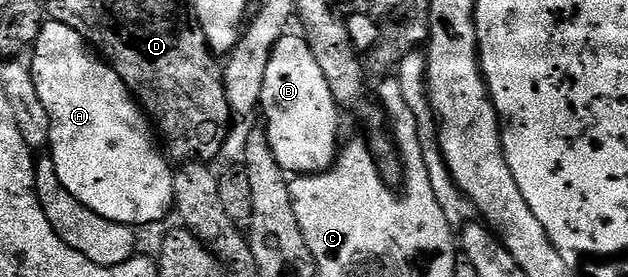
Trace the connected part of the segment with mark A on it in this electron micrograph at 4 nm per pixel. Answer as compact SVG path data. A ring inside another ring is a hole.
M45 19L30 49L31 56L34 86L48 115L46 148L54 162L54 170L58 170L62 186L66 186L82 206L94 210L94 214L102 214L102 218L110 218L110 222L129 226L156 224L167 212L171 213L174 208L173 165L166 159L147 115L115 70L94 55L78 30L70 30L70 26L62 26L62 22L57 20Z

